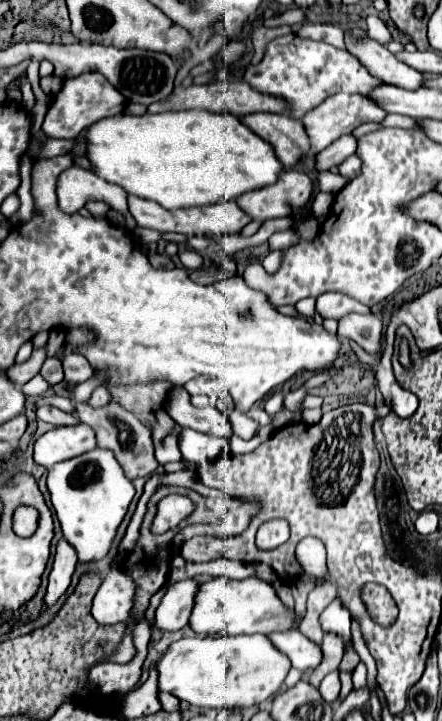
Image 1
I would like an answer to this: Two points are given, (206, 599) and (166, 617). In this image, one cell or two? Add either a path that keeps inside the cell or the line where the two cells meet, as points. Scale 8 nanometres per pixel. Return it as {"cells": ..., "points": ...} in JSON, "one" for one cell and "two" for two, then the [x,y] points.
{"cells":"two","points":[[188,626],[191,617],[191,612],[195,607],[195,596],[199,591],[200,585]]}

